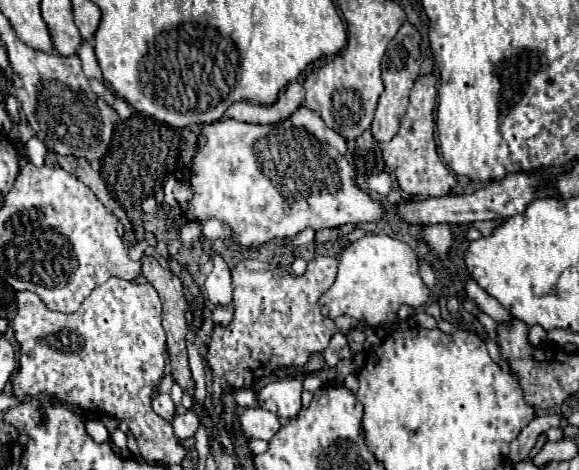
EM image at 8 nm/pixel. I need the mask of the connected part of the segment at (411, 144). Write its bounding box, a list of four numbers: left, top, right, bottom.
[382,74,456,200]

